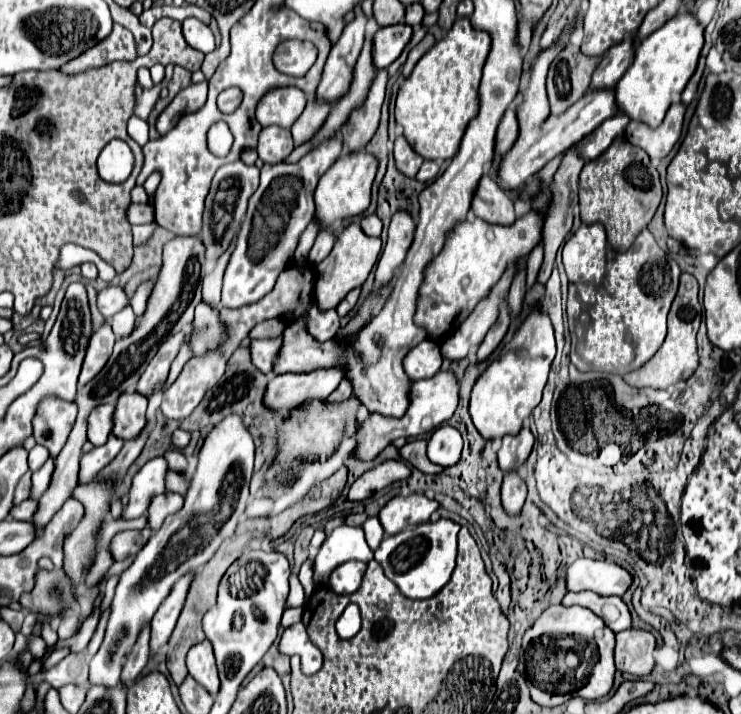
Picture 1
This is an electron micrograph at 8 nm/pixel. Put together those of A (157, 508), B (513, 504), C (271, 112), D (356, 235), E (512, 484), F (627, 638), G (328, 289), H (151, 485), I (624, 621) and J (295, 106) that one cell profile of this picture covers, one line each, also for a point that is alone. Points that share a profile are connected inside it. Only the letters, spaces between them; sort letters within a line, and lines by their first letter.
A
B E
C J
D G
F
H
I

